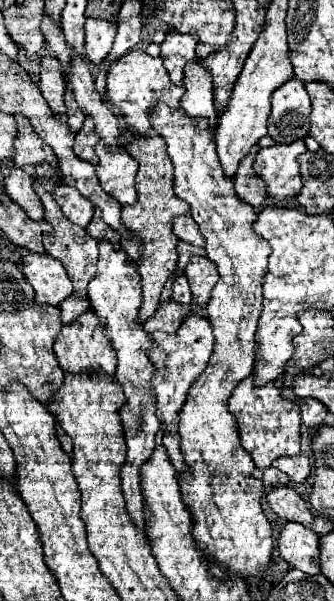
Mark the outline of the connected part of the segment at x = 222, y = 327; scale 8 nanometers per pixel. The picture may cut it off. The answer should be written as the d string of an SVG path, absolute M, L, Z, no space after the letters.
M154 106L150 110L150 124L158 136L166 140L168 156L174 164L174 194L190 204L190 214L194 222L200 226L200 232L204 236L204 250L206 258L216 264L216 270L220 274L218 284L212 290L212 298L206 306L208 320L212 322L216 344L214 352L210 356L208 366L198 376L198 380L192 384L188 392L188 400L180 412L180 448L184 454L184 462L188 464L188 470L178 476L182 500L188 506L192 518L194 518L194 540L198 542L198 548L204 550L212 560L218 562L218 566L212 566L210 572L214 576L224 576L226 572L234 576L258 576L260 568L264 564L270 564L272 554L272 528L268 518L262 512L262 492L264 484L260 480L252 478L254 462L250 454L240 446L238 438L238 426L236 418L228 412L228 398L232 390L252 374L254 368L254 332L258 326L258 318L262 314L262 280L268 266L270 246L252 230L252 222L256 220L254 206L242 202L236 192L232 178L226 178L218 154L216 154L216 142L214 132L210 130L210 124L206 120L194 120L184 114L182 108L170 110L168 106Z

